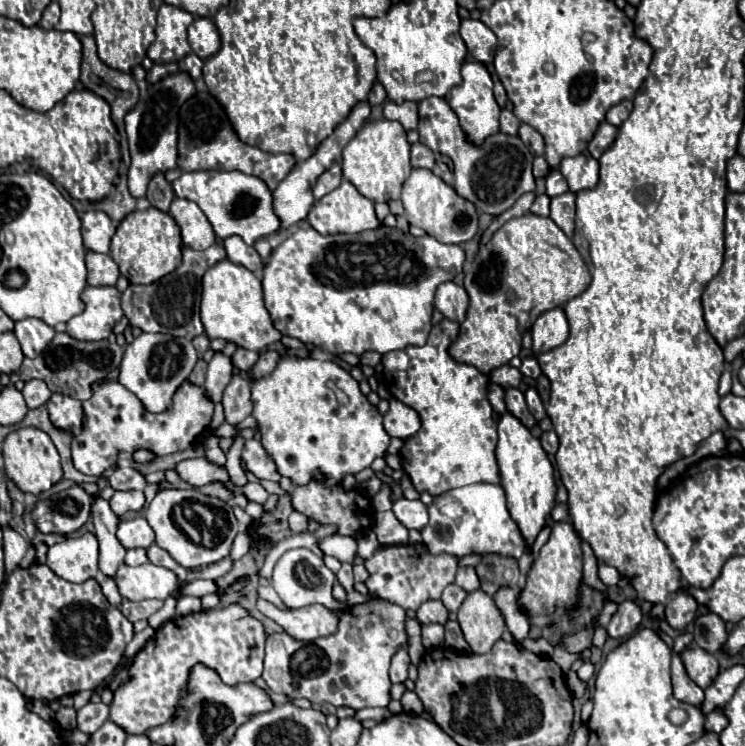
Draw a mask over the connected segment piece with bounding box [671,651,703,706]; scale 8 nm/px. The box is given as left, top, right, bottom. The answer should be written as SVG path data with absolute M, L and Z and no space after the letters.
M673 651L671 658L671 680L673 680L673 694L675 694L677 700L693 704L693 706L701 706L703 690L687 676L679 654Z

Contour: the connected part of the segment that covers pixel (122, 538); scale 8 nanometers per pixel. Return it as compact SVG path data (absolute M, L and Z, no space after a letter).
M133 518L119 524L117 538L123 548L149 548L155 542L155 534L145 518Z

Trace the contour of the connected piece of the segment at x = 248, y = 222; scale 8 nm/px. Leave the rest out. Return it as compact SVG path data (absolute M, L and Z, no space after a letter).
M217 170L183 172L173 182L173 190L179 198L193 200L205 212L215 234L223 240L229 236L239 236L245 244L253 246L259 238L275 236L281 230L281 220L273 212L273 192L257 176Z

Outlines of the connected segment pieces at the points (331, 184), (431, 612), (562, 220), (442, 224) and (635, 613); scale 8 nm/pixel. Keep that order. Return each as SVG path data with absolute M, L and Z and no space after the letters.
M333 164L333 166L331 166L329 170L325 170L325 172L319 176L319 180L317 180L317 184L315 184L315 188L313 188L315 200L321 200L325 194L333 192L333 190L341 184L341 180L343 180L341 166L339 166L339 164Z
M429 600L417 610L417 620L421 624L431 624L431 622L445 624L447 618L449 618L449 612L447 612L447 608L443 606L441 600Z
M565 192L561 196L551 198L551 220L569 238L573 238L573 228L575 228L575 194L573 192Z
M423 168L411 170L411 176L403 184L401 202L405 206L407 222L423 228L429 236L437 238L443 244L461 244L477 234L477 220L479 220L477 208L469 200L457 196L453 186L447 186L431 170Z
M625 600L619 604L619 610L611 618L607 626L607 634L613 638L625 638L639 628L641 620L643 620L641 606L635 600Z

